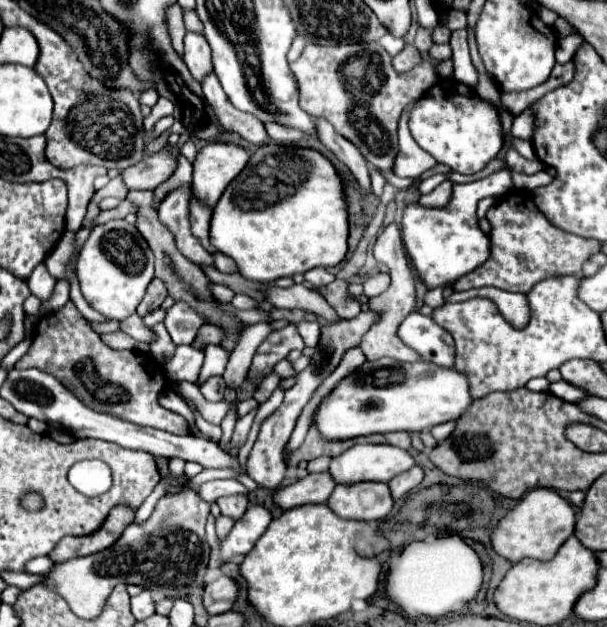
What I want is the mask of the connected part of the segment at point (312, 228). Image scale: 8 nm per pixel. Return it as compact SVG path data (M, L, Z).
M267 144L257 148L239 174L223 192L211 216L211 244L233 258L245 280L267 284L283 276L305 274L311 268L337 266L347 254L347 208L343 184L333 164L317 150Z

